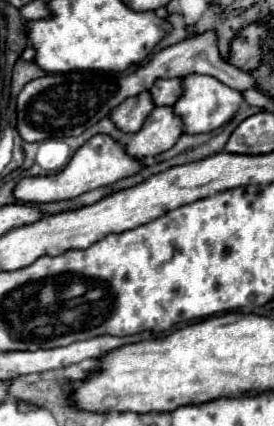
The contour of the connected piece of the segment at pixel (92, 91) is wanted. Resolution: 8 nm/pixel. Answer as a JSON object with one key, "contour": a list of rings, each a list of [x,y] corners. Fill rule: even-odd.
{"contour":[[[212,34],[196,36],[194,40],[178,42],[156,52],[148,62],[138,64],[128,74],[108,74],[108,72],[68,72],[68,74],[48,74],[36,80],[30,80],[16,98],[16,114],[18,114],[18,134],[24,142],[40,142],[46,138],[66,138],[66,136],[80,136],[86,128],[94,126],[104,116],[104,102],[106,102],[106,116],[130,96],[136,96],[152,86],[158,78],[178,78],[190,72],[208,74],[224,82],[234,90],[246,90],[254,86],[254,80],[248,72],[226,64],[216,48]]]}

